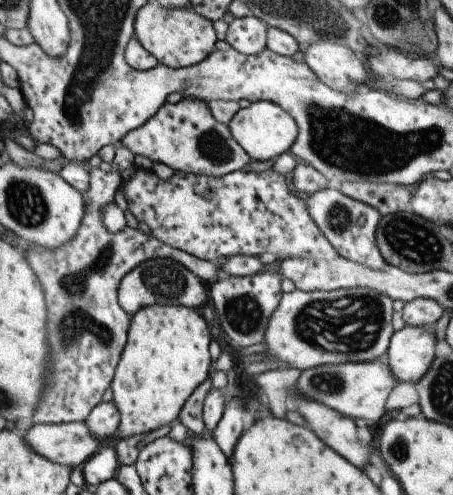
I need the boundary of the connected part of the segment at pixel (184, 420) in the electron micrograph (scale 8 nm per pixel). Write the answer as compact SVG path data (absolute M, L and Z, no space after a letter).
M207 376L206 380L192 392L190 398L184 402L184 406L180 409L177 422L186 426L190 434L200 434L205 429L202 418L203 406L211 388L211 379Z

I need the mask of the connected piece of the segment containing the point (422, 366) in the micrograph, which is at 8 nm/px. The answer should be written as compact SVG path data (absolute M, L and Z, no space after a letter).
M408 326L394 332L388 347L388 365L398 383L416 383L436 358L436 333L430 326Z

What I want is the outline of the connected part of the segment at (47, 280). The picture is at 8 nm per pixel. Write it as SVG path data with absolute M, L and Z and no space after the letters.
M100 167L91 168L88 176L84 218L76 236L56 250L31 243L22 246L28 250L28 262L44 286L48 336L52 336L54 322L54 338L50 338L54 354L46 374L46 386L31 418L34 425L85 421L92 409L102 402L126 346L131 316L120 306L117 292L120 281L133 268L152 259L172 259L183 264L207 285L227 276L217 267L217 260L196 258L138 228L126 226L124 230L110 232L104 224L102 208L114 201L123 178L114 169L105 172Z

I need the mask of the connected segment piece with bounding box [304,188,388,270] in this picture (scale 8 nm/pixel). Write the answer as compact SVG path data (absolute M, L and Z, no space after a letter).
M330 188L308 194L304 204L320 232L324 233L326 240L330 241L340 257L363 264L372 270L388 267L377 245L376 230L382 214L376 208Z

